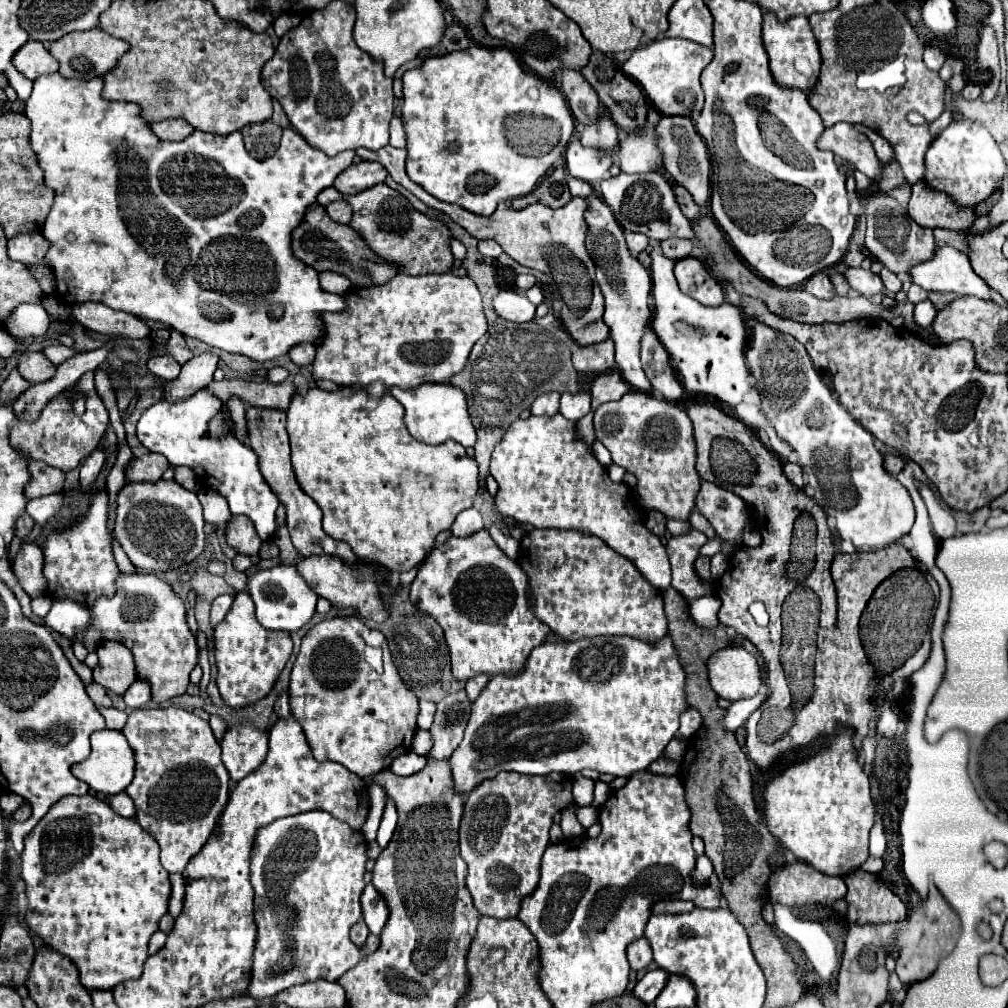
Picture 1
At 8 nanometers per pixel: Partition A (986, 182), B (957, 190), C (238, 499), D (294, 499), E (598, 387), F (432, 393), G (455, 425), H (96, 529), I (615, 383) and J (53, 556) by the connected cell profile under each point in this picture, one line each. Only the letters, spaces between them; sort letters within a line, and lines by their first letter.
A B
C
D
E I
F G
H J

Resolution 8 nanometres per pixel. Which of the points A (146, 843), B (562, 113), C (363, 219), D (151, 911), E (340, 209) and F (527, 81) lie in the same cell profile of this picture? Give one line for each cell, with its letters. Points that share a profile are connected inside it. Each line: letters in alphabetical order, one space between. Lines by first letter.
A D
B F
C
E

